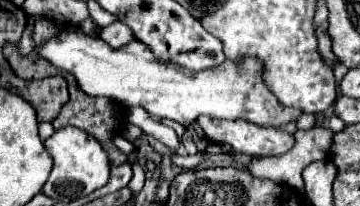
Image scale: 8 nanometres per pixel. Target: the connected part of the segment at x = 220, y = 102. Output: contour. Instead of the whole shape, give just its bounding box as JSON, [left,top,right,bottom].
[38,29,300,127]

